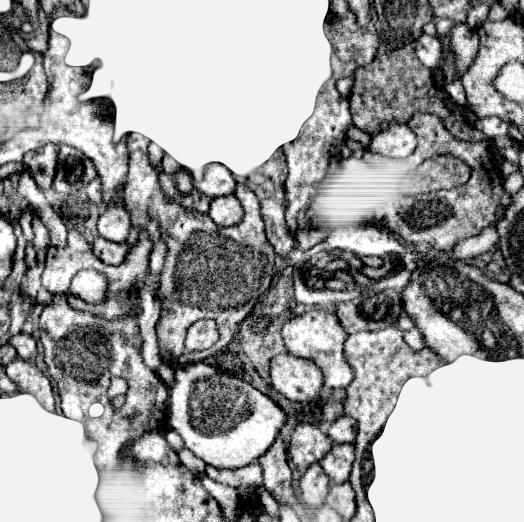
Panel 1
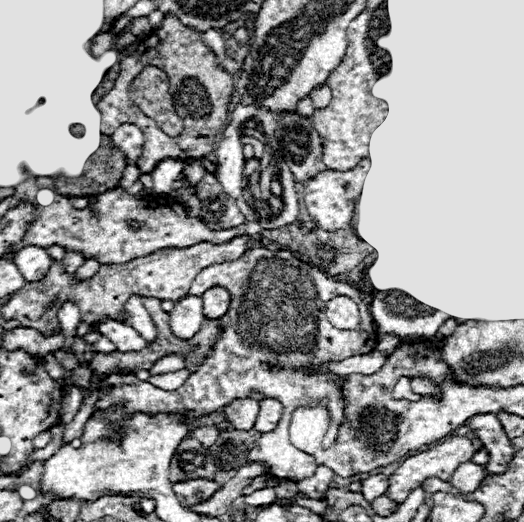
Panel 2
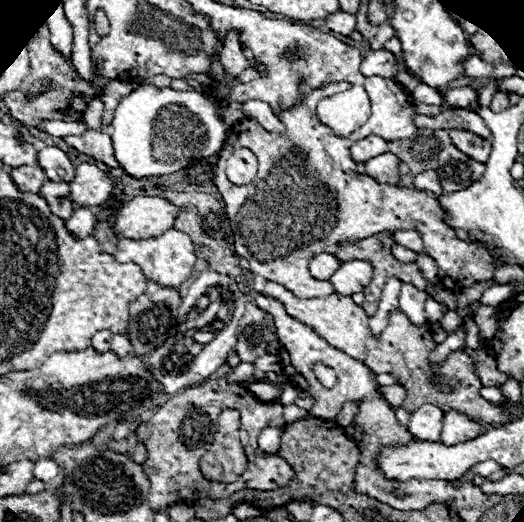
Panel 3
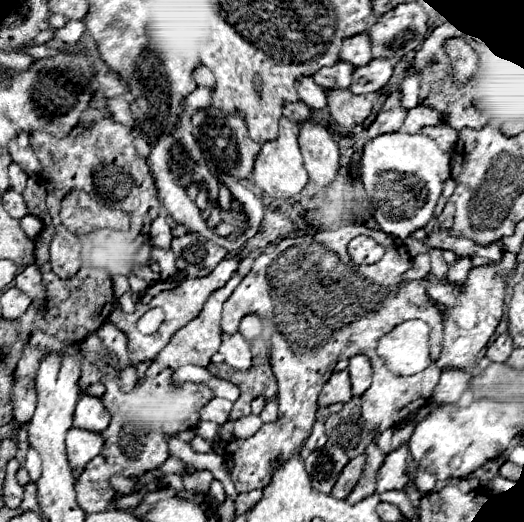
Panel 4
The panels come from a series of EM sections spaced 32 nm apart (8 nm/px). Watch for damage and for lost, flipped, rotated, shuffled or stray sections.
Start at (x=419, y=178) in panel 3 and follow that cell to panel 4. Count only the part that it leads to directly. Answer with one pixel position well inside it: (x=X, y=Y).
(x=317, y=437)

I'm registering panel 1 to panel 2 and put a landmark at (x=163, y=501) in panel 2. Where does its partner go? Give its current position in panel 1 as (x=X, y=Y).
(x=35, y=134)

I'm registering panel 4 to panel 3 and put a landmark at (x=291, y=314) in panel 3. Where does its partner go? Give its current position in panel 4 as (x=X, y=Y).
(x=209, y=293)

